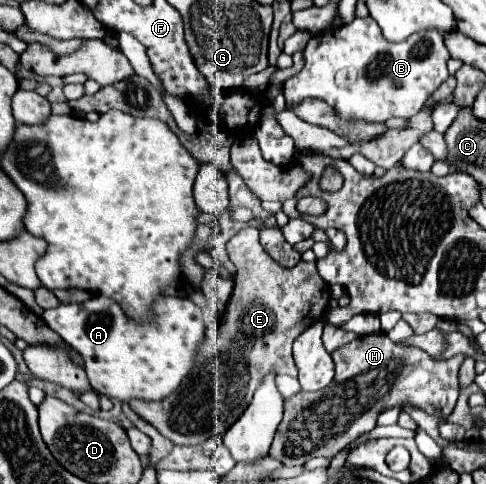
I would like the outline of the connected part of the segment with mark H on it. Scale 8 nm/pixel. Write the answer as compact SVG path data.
M370 333L332 353L336 361L336 377L322 391L300 391L284 403L284 417L278 425L270 457L282 461L286 467L302 465L314 457L332 457L344 449L358 435L374 429L382 411L404 407L406 403L438 417L448 417L458 399L458 367L462 355L438 359L432 363L434 381L414 381L414 349L404 355L404 371L398 387L398 345L386 333Z

